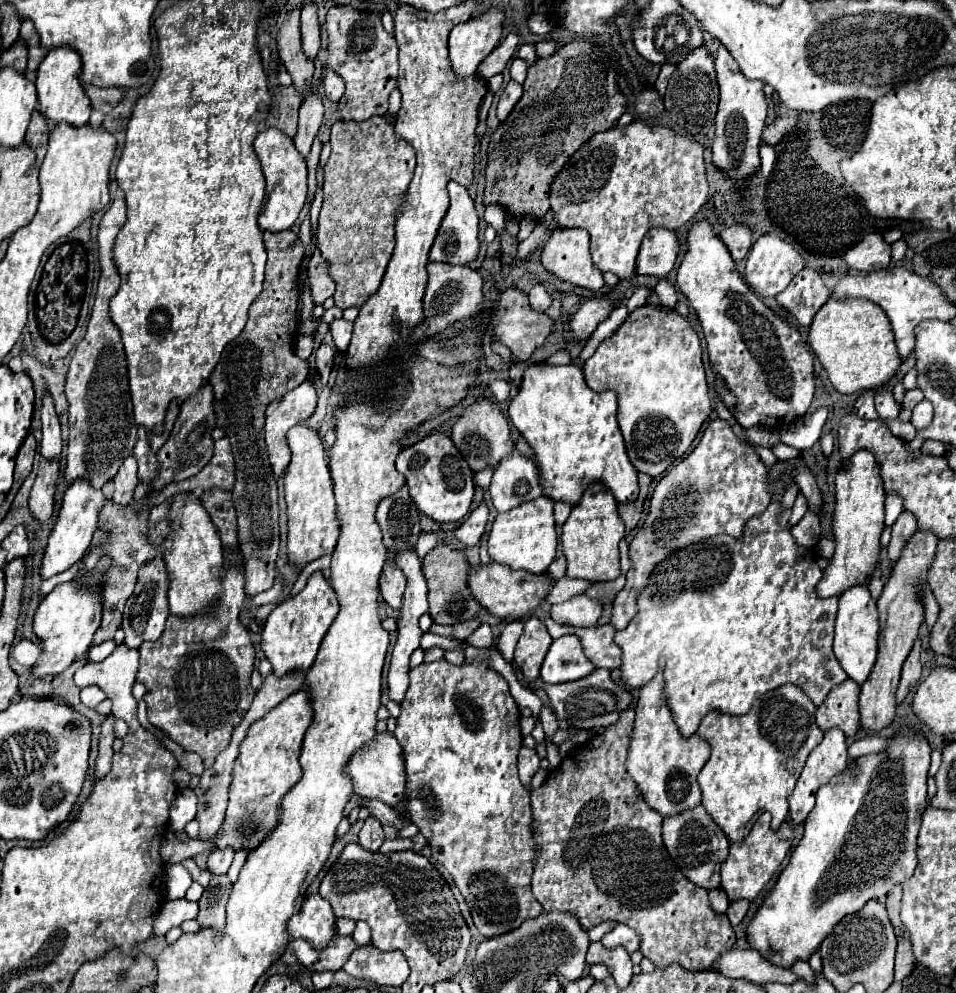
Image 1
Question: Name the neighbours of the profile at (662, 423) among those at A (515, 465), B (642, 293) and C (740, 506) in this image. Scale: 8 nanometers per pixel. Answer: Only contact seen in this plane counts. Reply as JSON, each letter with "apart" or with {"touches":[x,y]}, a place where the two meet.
{"A":"apart","B":{"touches":[637,308]},"C":{"touches":[676,463]}}

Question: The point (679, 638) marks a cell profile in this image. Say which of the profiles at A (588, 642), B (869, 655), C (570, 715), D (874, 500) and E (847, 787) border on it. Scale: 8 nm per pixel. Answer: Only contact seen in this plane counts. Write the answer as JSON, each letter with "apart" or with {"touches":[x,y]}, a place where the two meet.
{"A":{"touches":[619,647]},"B":{"touches":[832,641]},"C":{"touches":[624,685]},"D":{"touches":[818,593]},"E":"apart"}

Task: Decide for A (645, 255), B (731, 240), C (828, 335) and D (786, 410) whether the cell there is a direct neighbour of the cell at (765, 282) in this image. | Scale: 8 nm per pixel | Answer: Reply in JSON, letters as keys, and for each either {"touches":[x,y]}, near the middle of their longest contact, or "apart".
{"A":"apart","B":{"touches":[751,248]},"C":"apart","D":{"touches":[750,289]}}

